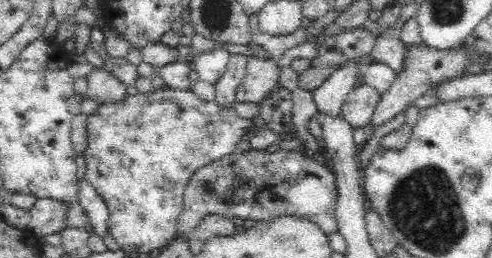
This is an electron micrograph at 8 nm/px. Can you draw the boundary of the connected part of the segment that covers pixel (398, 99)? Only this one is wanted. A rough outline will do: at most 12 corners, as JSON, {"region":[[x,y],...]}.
{"region":[[474,46],[408,47],[368,131],[468,75]]}

